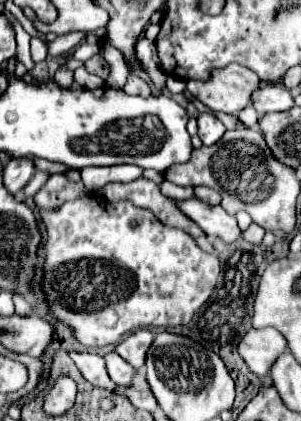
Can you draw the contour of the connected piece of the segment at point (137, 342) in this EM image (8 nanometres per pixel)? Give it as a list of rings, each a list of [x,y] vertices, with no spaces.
[[[142,329],[142,331],[134,331],[128,335],[128,341],[122,341],[118,345],[118,355],[128,359],[128,363],[136,369],[140,369],[144,365],[144,359],[146,359],[146,351],[148,347],[152,345],[154,341],[154,333],[148,331],[148,329]]]

